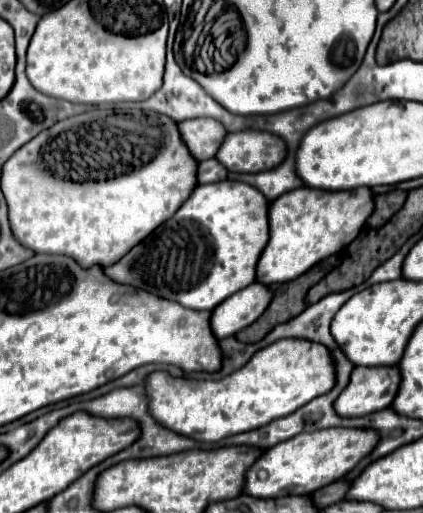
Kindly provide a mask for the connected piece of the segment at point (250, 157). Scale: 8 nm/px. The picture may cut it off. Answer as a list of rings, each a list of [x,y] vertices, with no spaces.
[[[267,131],[229,133],[223,141],[217,159],[237,173],[257,173],[277,167],[287,155],[287,145],[281,137]]]

